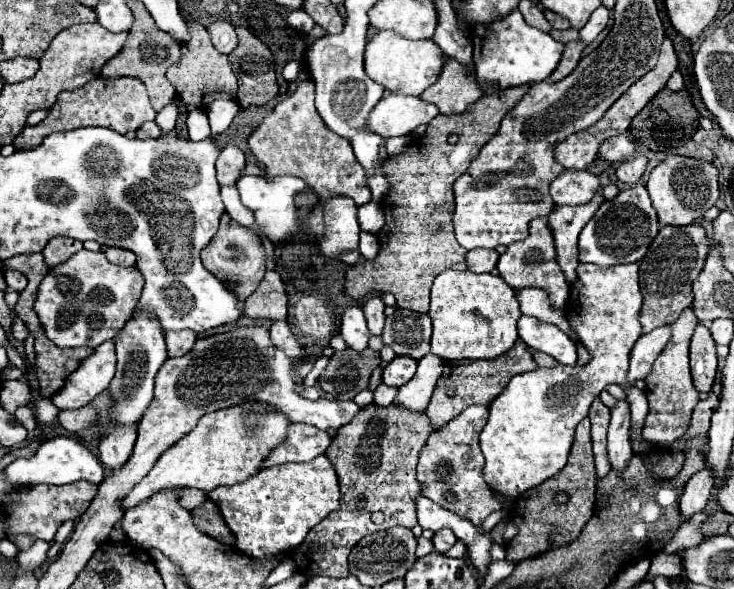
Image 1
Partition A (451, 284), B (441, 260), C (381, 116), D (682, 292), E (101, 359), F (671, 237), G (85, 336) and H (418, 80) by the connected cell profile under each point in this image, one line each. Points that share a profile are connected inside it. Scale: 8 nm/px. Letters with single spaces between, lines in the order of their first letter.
A
B
C
D F
E
G
H

